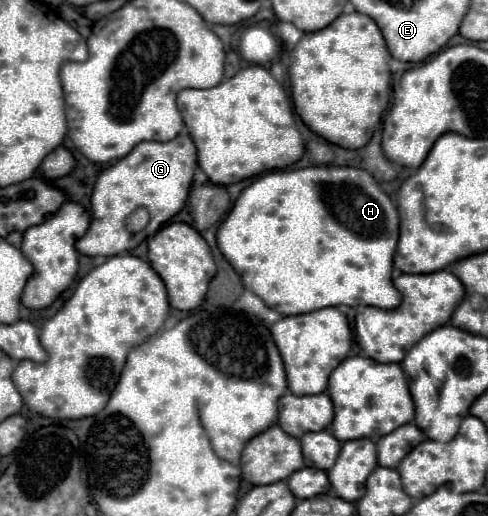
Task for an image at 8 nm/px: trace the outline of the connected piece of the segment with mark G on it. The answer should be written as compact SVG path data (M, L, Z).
M179 133L167 143L143 141L127 157L119 159L111 167L103 169L95 181L91 193L91 211L93 221L87 229L87 235L77 241L77 251L87 257L113 257L127 251L127 229L125 217L129 217L137 207L145 207L151 213L149 225L143 229L143 239L157 233L157 229L175 217L187 201L193 173L197 169L197 151L195 143L187 133Z

